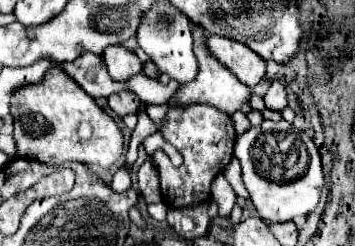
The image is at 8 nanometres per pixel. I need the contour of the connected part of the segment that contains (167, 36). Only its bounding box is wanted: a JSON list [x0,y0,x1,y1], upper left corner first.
[136,16,198,84]

